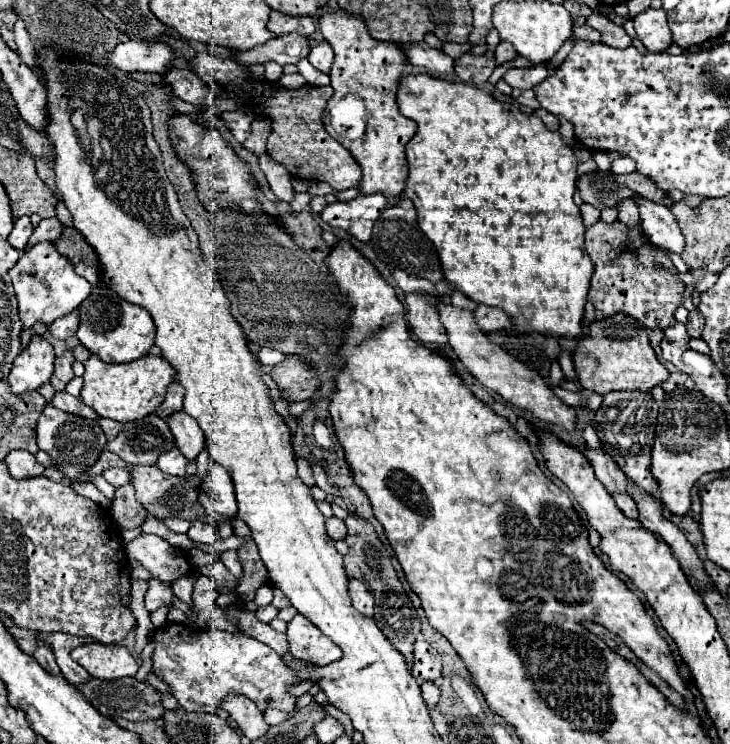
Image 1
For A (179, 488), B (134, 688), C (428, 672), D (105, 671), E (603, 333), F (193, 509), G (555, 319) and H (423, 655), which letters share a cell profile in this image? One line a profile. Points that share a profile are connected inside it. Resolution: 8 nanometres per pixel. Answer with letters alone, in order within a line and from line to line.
A F
B
C H
D
E
G

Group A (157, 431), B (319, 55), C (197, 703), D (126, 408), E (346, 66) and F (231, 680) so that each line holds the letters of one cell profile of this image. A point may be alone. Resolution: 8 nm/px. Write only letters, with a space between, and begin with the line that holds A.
A
B
C F
D
E

